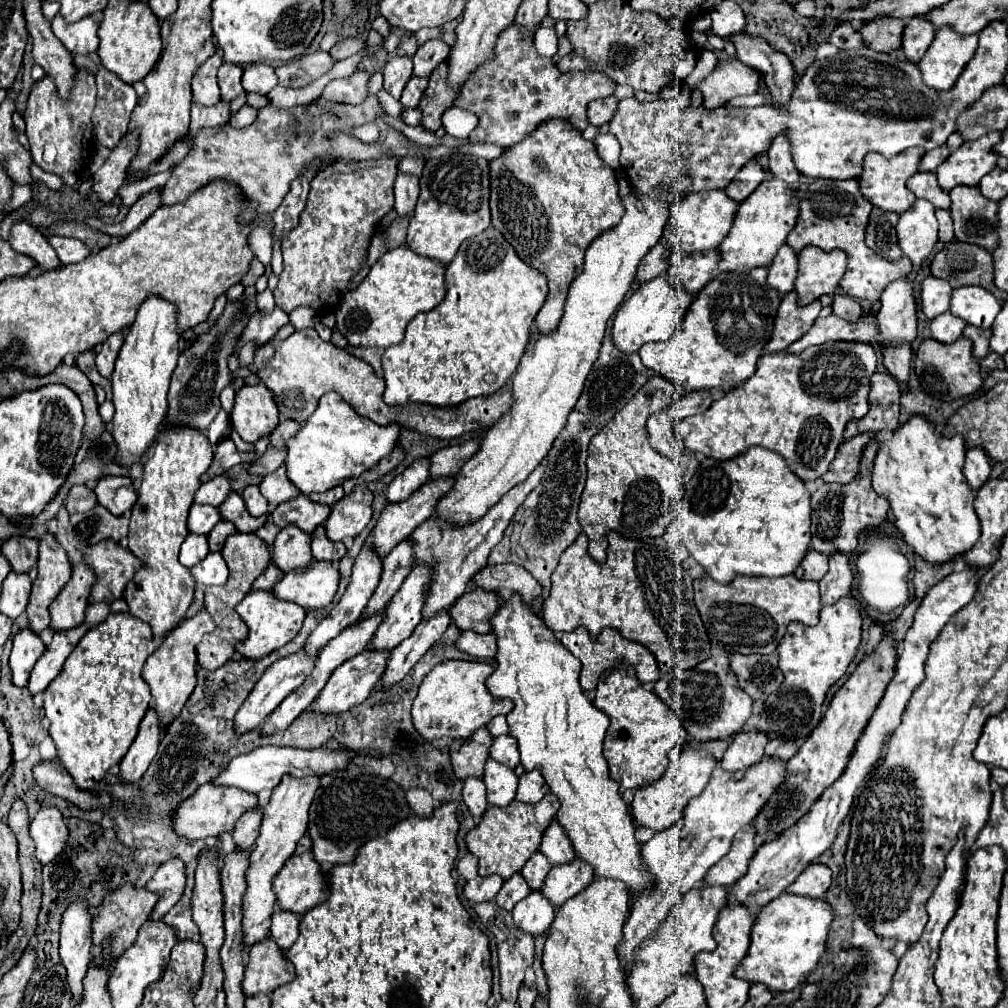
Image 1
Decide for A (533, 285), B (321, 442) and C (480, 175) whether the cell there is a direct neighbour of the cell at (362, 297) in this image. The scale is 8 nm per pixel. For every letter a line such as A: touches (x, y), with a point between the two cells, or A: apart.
A: touches (423, 311)
B: apart
C: touches (425, 255)

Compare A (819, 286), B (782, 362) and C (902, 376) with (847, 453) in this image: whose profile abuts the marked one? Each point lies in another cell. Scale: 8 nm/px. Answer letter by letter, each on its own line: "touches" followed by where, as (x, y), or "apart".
A: apart
B: touches (833, 458)
C: apart

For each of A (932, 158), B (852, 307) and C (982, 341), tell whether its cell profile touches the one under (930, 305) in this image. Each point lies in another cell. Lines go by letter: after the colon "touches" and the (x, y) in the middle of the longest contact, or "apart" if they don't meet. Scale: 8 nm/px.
A: apart
B: apart
C: apart

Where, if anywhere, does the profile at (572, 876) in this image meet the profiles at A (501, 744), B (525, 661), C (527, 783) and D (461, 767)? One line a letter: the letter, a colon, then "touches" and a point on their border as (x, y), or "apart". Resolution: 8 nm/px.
A: apart
B: touches (586, 864)
C: apart
D: apart

